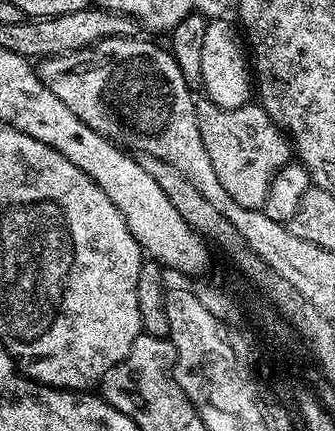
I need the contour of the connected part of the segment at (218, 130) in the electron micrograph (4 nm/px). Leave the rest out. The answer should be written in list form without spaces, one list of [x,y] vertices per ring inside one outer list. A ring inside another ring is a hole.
[[[207,100],[196,103],[198,136],[202,136],[202,148],[214,164],[218,184],[226,188],[231,199],[246,209],[259,210],[268,199],[270,184],[283,166],[287,166],[294,154],[289,135],[259,104],[227,110]]]

